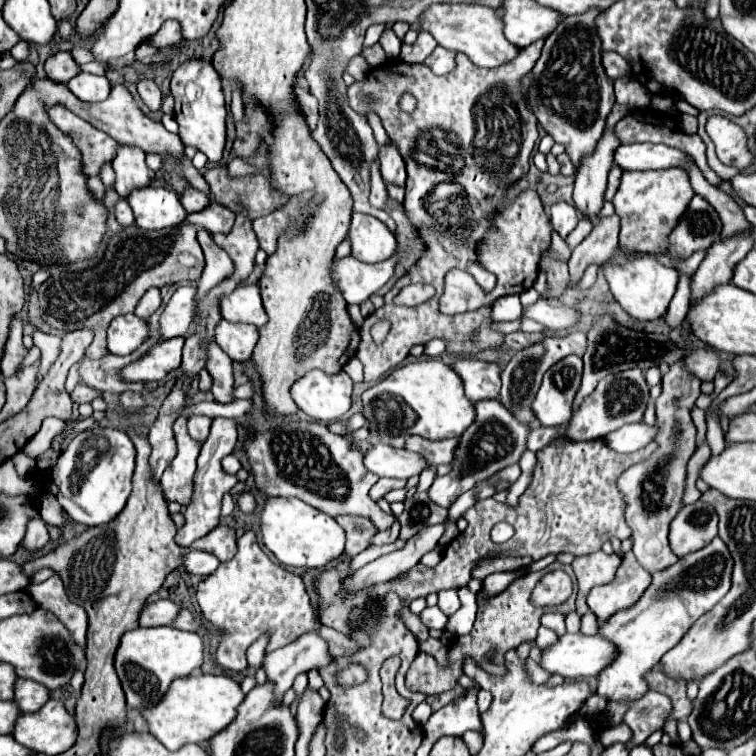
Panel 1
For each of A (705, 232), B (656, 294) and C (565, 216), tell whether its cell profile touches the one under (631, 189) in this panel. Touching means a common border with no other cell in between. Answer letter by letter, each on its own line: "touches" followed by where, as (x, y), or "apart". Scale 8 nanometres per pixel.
A: touches (677, 223)
B: touches (636, 252)
C: apart

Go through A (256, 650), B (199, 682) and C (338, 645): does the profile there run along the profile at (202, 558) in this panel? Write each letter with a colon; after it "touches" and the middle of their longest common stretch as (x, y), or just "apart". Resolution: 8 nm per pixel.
A: apart
B: apart
C: touches (210, 573)

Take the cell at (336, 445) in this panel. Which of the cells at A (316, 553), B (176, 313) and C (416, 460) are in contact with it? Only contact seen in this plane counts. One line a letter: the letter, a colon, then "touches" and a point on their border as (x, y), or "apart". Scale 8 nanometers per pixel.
A: touches (305, 503)
B: apart
C: touches (367, 468)

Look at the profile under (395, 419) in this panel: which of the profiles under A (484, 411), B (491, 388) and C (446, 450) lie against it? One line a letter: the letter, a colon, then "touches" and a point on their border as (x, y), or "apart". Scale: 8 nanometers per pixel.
A: touches (471, 422)
B: touches (462, 384)
C: touches (431, 439)

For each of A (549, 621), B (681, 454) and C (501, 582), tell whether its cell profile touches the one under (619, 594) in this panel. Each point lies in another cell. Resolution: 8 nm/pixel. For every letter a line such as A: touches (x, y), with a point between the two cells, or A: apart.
A: apart
B: touches (640, 563)
C: apart

